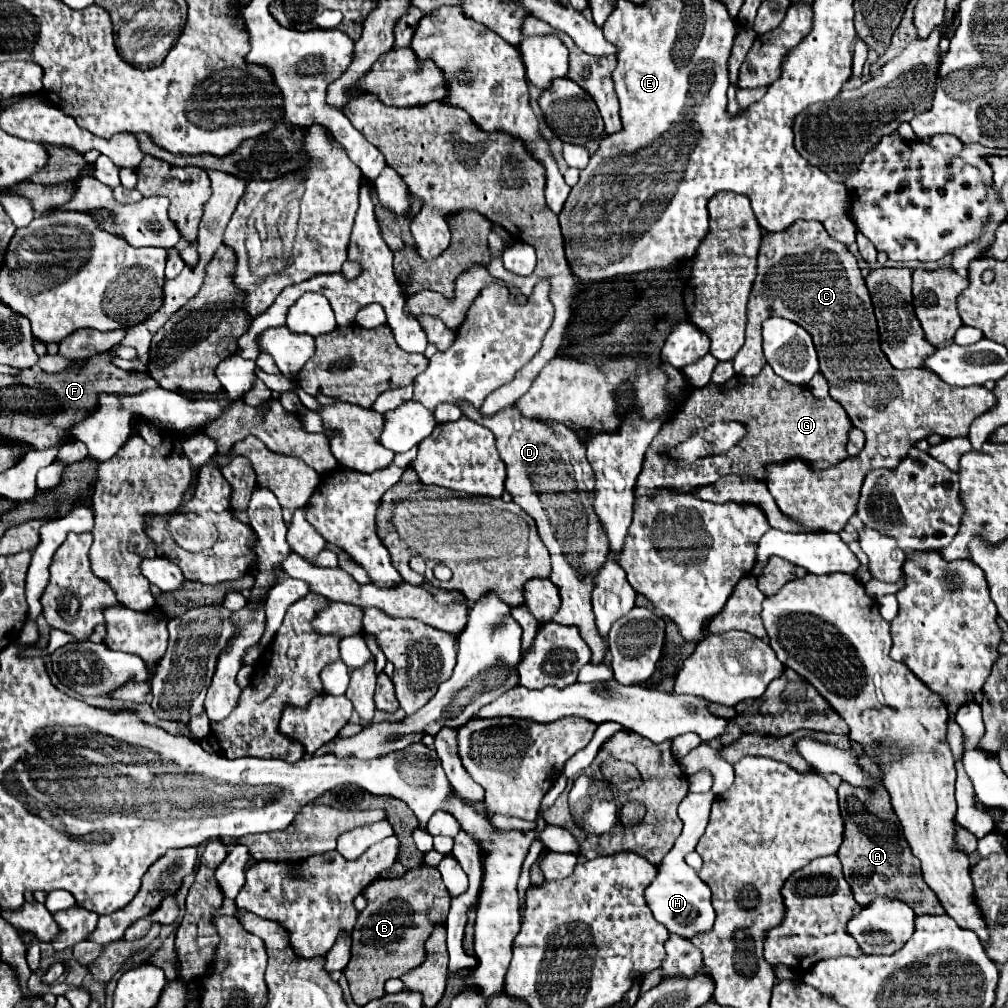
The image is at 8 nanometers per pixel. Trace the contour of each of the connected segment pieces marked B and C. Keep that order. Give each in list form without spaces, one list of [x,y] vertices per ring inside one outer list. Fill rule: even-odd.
[[[427,865],[407,871],[401,879],[377,879],[363,895],[367,907],[355,923],[351,961],[345,967],[351,995],[361,1007],[385,995],[383,985],[387,979],[401,977],[423,961],[423,943],[451,905],[451,895],[443,885],[441,873]],[[357,941],[361,941],[361,945],[357,945]]]
[[[795,221],[785,231],[767,233],[763,237],[761,249],[759,249],[759,265],[757,265],[757,277],[749,295],[747,305],[747,337],[745,345],[733,359],[735,373],[743,377],[755,377],[761,373],[765,361],[763,349],[761,349],[761,323],[767,317],[783,317],[789,321],[795,321],[801,325],[815,343],[821,373],[829,381],[829,395],[835,397],[843,409],[847,411],[851,423],[859,427],[865,433],[865,447],[859,455],[847,457],[835,467],[827,467],[817,471],[803,459],[787,459],[765,465],[767,473],[767,487],[781,509],[785,517],[795,521],[797,525],[803,525],[811,531],[833,531],[839,533],[849,519],[855,515],[859,489],[863,485],[865,475],[871,469],[895,469],[915,447],[917,441],[927,439],[931,433],[941,435],[943,439],[953,437],[967,437],[971,421],[985,413],[985,409],[991,409],[997,401],[993,393],[985,387],[973,385],[973,387],[955,387],[945,383],[937,373],[931,369],[895,369],[885,353],[881,351],[879,343],[879,329],[877,319],[873,313],[873,305],[869,299],[869,291],[865,287],[865,279],[861,275],[861,269],[857,265],[855,255],[837,239],[833,239],[825,227],[819,221]]]

